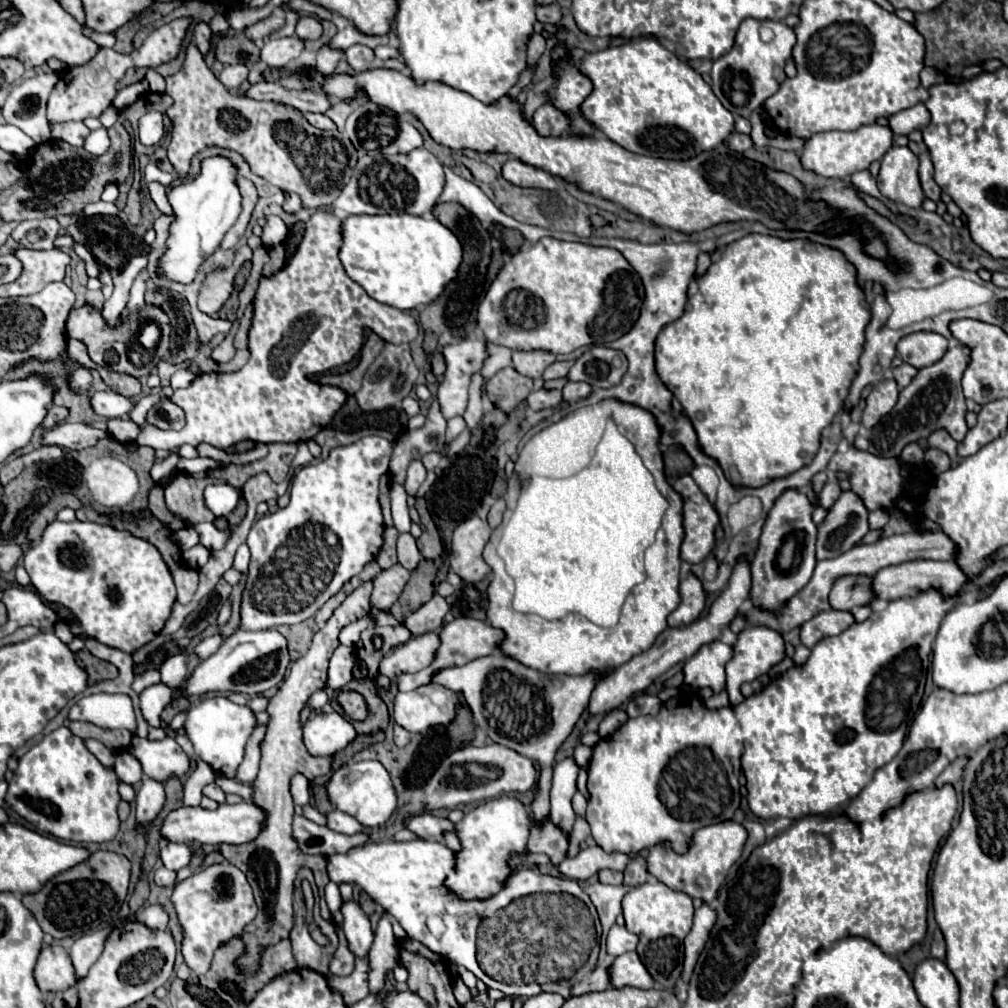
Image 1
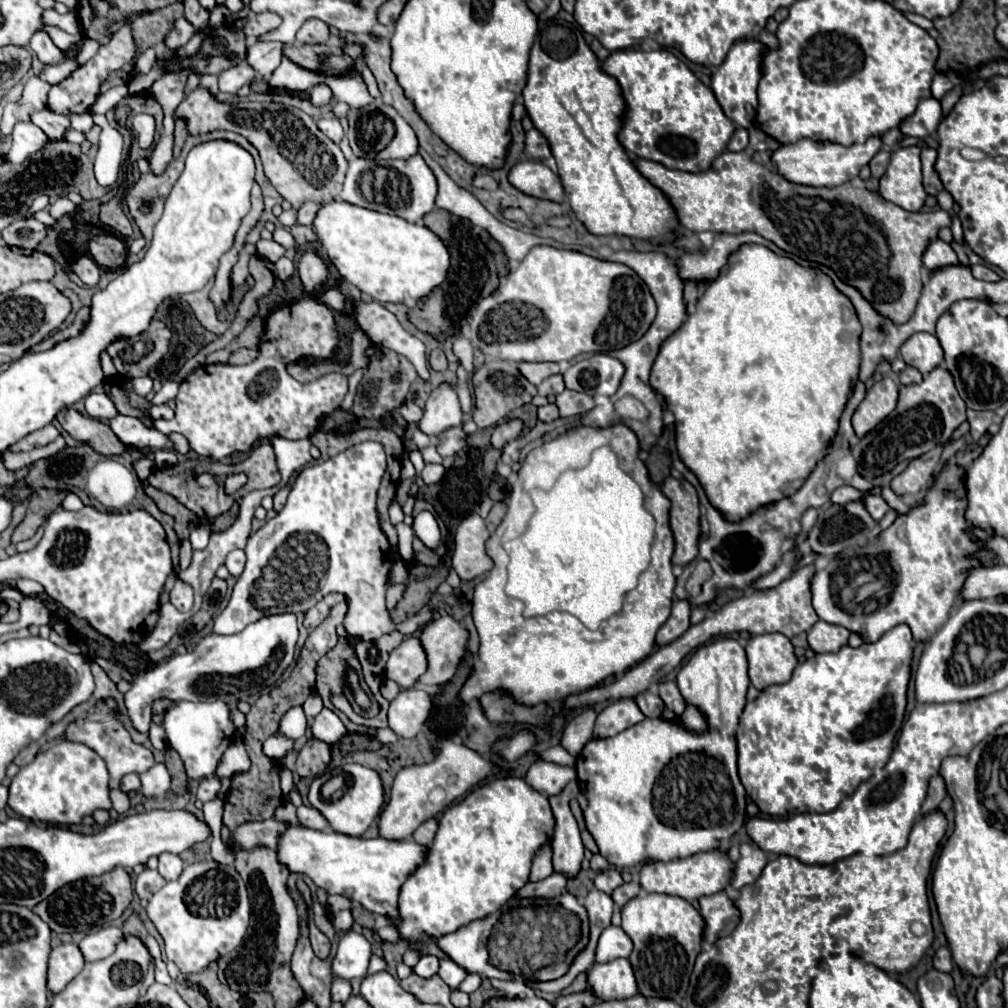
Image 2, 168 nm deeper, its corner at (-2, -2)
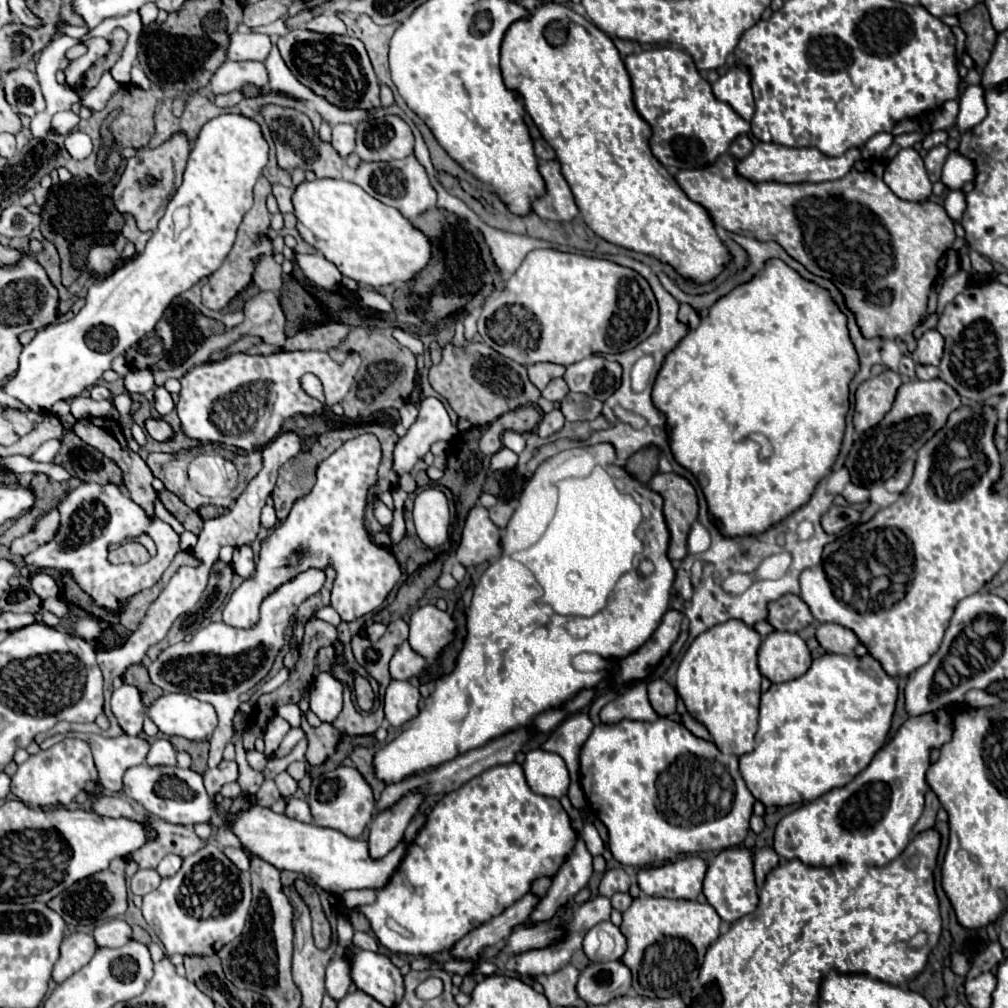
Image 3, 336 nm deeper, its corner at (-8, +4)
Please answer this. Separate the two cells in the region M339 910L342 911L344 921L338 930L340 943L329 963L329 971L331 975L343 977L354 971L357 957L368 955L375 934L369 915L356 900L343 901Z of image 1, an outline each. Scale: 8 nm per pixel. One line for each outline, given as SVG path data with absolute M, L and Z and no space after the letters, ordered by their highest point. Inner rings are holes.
M352 899L343 901L339 910L344 918L339 930L343 931L347 938L347 947L356 958L368 955L375 935L369 915L364 912L360 903Z
M338 930L337 936L340 943L338 943L335 954L329 963L329 971L331 971L331 975L348 976L354 971L357 959L351 953L350 948L347 947L347 938L343 931Z

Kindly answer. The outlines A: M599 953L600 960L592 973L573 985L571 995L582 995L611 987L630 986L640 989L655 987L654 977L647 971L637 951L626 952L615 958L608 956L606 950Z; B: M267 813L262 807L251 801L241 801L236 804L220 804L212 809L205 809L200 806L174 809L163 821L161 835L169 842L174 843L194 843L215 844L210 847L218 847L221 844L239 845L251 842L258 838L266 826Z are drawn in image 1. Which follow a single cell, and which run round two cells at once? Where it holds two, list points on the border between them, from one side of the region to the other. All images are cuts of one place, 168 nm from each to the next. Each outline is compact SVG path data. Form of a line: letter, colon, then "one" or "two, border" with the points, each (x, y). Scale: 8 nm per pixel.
A: two, border (614, 958), (609, 968), (612, 986)
B: one

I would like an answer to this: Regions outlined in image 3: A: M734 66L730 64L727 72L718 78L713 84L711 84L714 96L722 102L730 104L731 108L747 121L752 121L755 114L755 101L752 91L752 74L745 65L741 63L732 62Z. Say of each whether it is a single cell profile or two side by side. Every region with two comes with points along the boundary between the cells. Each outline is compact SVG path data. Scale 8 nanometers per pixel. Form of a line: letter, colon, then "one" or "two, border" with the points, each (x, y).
A: one

